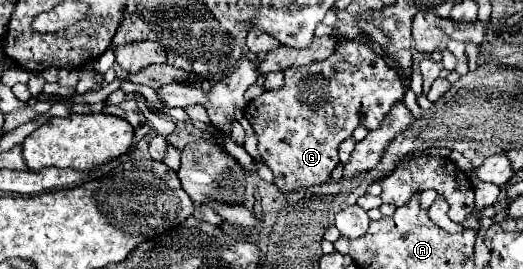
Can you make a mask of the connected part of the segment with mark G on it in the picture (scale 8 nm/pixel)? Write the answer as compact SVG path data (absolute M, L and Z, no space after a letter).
M343 40L339 42L335 54L331 54L329 58L285 70L285 84L277 90L267 90L259 98L251 100L245 106L243 114L255 130L257 150L263 162L275 174L273 182L283 192L291 192L329 180L333 168L339 164L339 154L337 154L339 142L351 136L359 124L365 124L367 130L379 128L383 116L397 100L403 100L403 96L405 88L395 68L387 66L387 62L381 56L377 56L371 48L363 46L361 42Z

